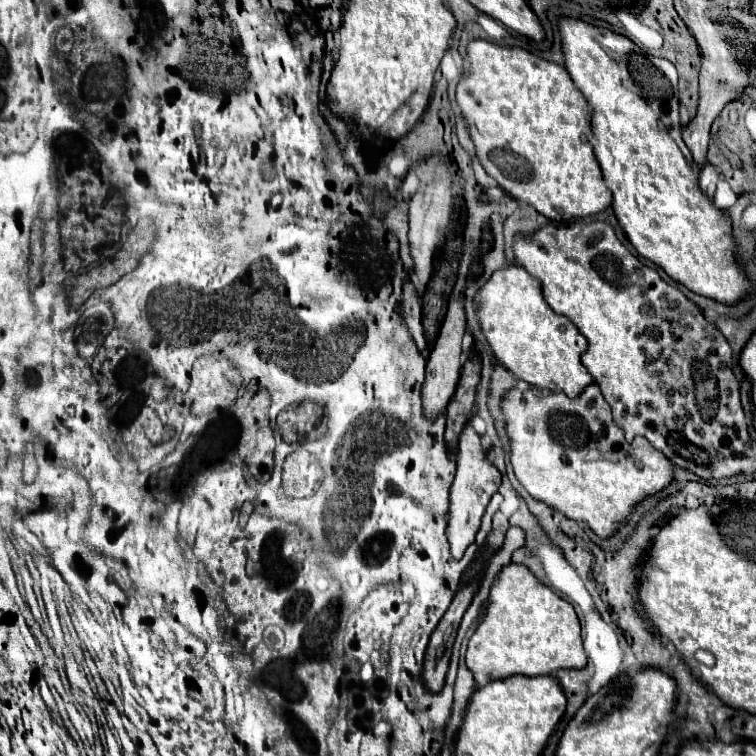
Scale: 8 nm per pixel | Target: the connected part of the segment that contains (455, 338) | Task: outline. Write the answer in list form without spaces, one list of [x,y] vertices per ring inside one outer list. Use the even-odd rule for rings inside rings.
[[[462,296],[458,298],[458,302],[452,302],[448,306],[448,314],[446,320],[440,328],[438,340],[430,352],[428,364],[426,364],[426,380],[422,384],[422,410],[424,410],[424,418],[434,422],[438,416],[442,416],[456,392],[458,380],[460,380],[460,344],[462,344],[462,336],[466,330],[466,318],[464,318],[464,306],[462,306]]]

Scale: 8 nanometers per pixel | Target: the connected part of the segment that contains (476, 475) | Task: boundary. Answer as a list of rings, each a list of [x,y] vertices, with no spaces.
[[[468,424],[466,432],[462,432],[460,450],[458,450],[458,470],[454,476],[454,482],[450,486],[450,502],[448,502],[448,524],[446,524],[446,538],[450,544],[450,554],[454,560],[460,560],[464,550],[474,542],[476,532],[480,530],[482,516],[486,512],[486,506],[494,492],[498,492],[500,486],[500,472],[488,462],[486,454],[480,446],[480,436],[474,432],[474,428]]]

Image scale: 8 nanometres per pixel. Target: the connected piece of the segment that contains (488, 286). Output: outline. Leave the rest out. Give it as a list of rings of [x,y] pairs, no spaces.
[[[510,264],[496,270],[476,292],[474,310],[480,328],[492,348],[494,358],[520,382],[532,388],[564,390],[570,398],[592,382],[592,376],[580,362],[586,350],[586,338],[564,316],[554,314],[542,298],[542,288],[522,266]]]

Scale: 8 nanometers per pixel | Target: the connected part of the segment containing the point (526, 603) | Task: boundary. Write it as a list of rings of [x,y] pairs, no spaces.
[[[504,566],[490,588],[484,616],[470,636],[466,666],[478,688],[512,674],[550,676],[560,668],[584,668],[586,652],[574,606],[540,584],[526,566]]]

